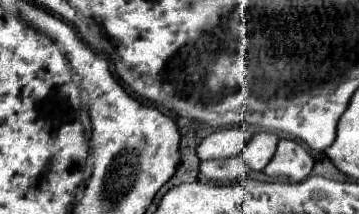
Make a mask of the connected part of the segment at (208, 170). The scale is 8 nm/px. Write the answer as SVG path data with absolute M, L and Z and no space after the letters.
M241 155L229 157L229 159L213 159L213 161L203 161L201 163L201 173L211 181L229 183L229 181L237 181L237 179L245 177L247 175L247 165L241 159Z

